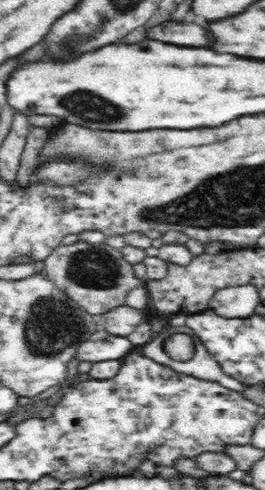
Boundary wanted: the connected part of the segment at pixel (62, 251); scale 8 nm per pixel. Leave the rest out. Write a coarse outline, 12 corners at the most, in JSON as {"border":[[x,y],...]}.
{"border":[[79,240],[44,262],[56,288],[94,316],[146,284],[120,249]]}

